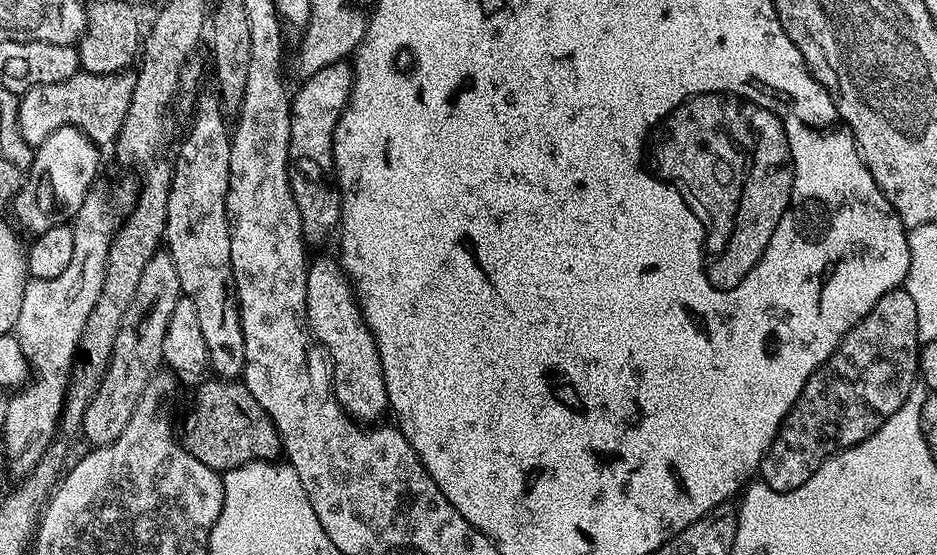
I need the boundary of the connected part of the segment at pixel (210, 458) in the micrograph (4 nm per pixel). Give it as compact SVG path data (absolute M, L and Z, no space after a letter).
M211 379L203 381L192 400L192 409L184 416L182 443L186 451L221 474L251 460L275 461L282 452L280 435L266 410L258 406L258 398L242 382Z

